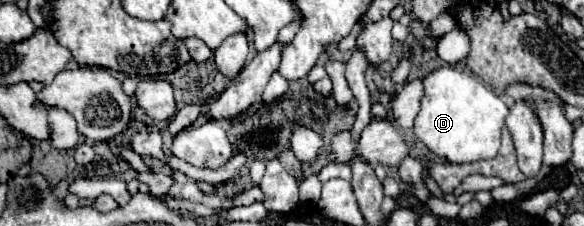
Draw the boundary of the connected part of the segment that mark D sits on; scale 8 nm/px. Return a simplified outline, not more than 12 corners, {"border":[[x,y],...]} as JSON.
{"border":[[460,68],[424,80],[414,136],[448,162],[494,158],[508,106]]}

